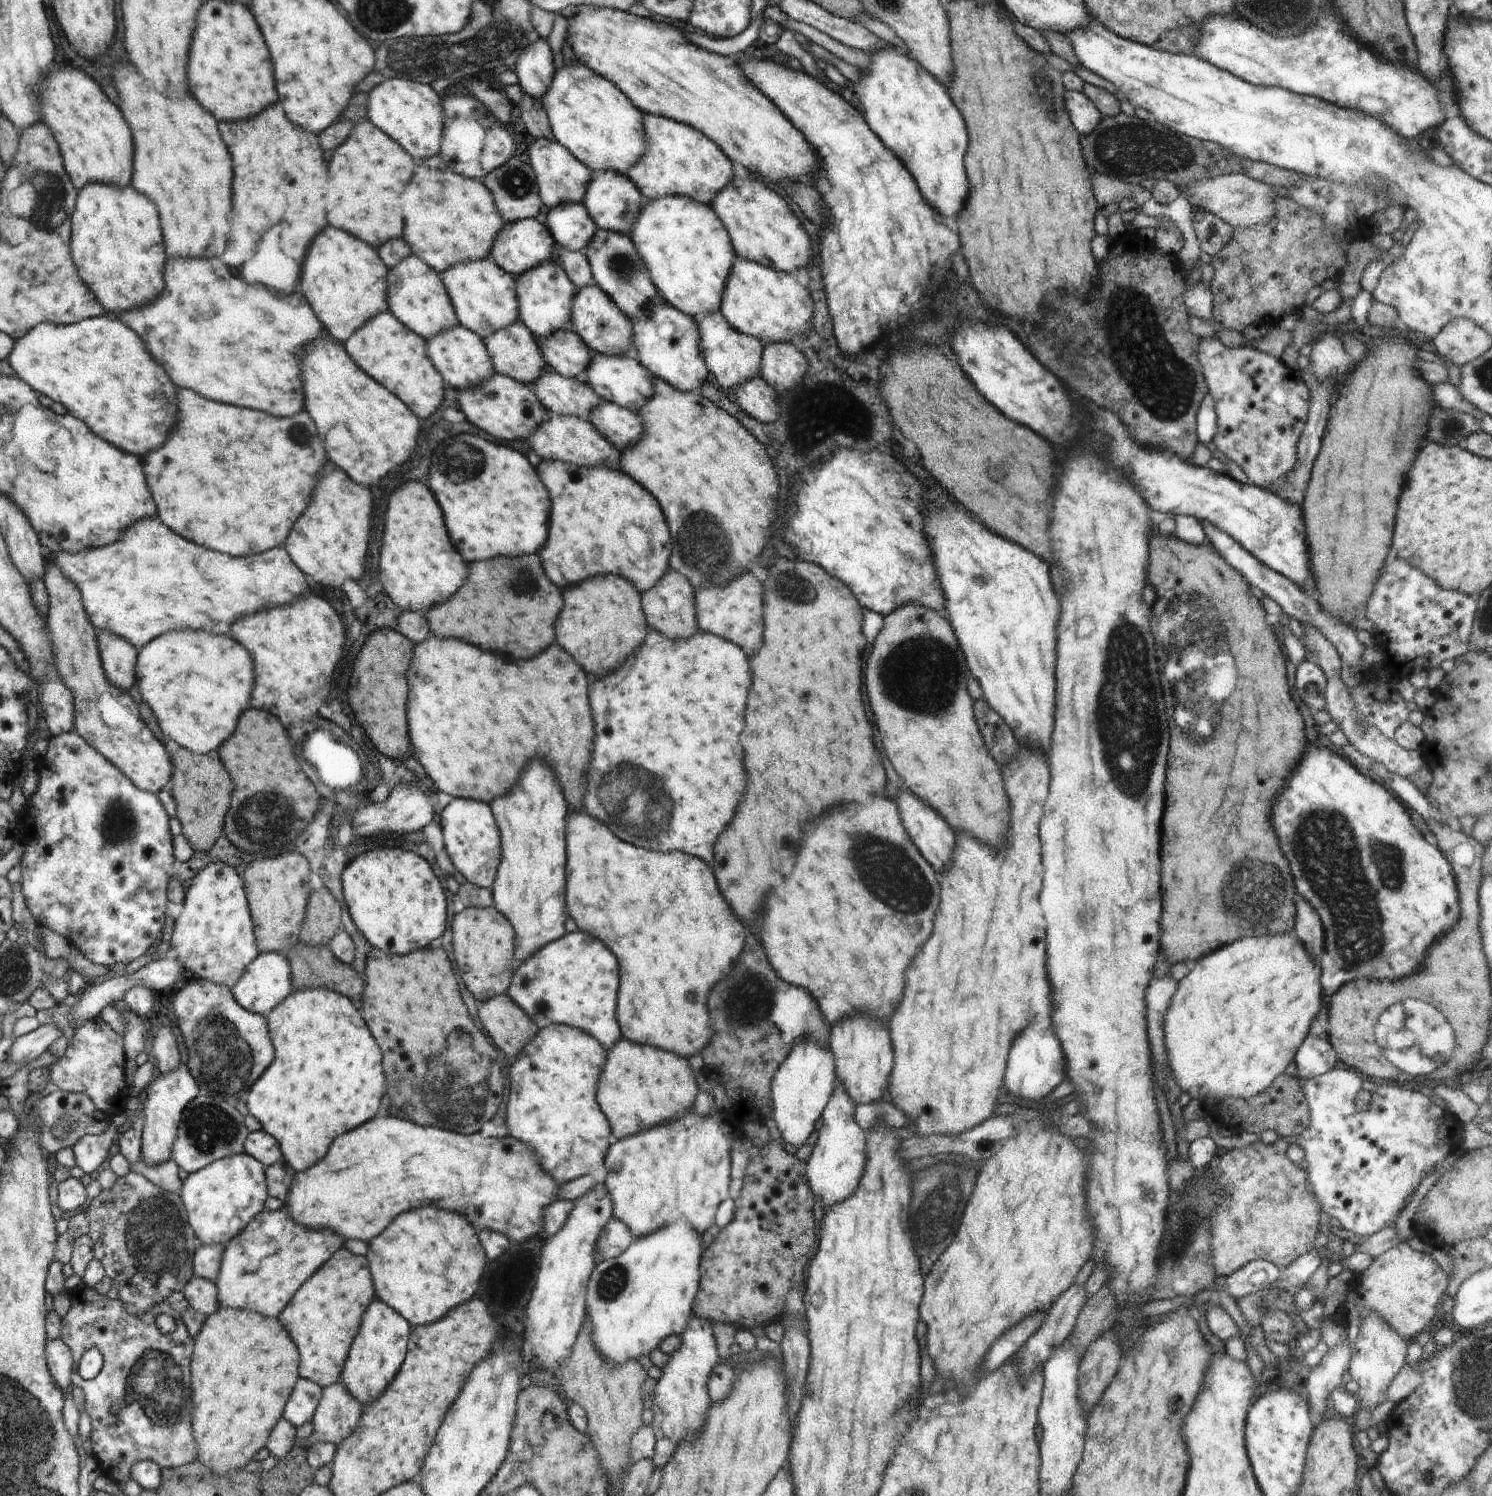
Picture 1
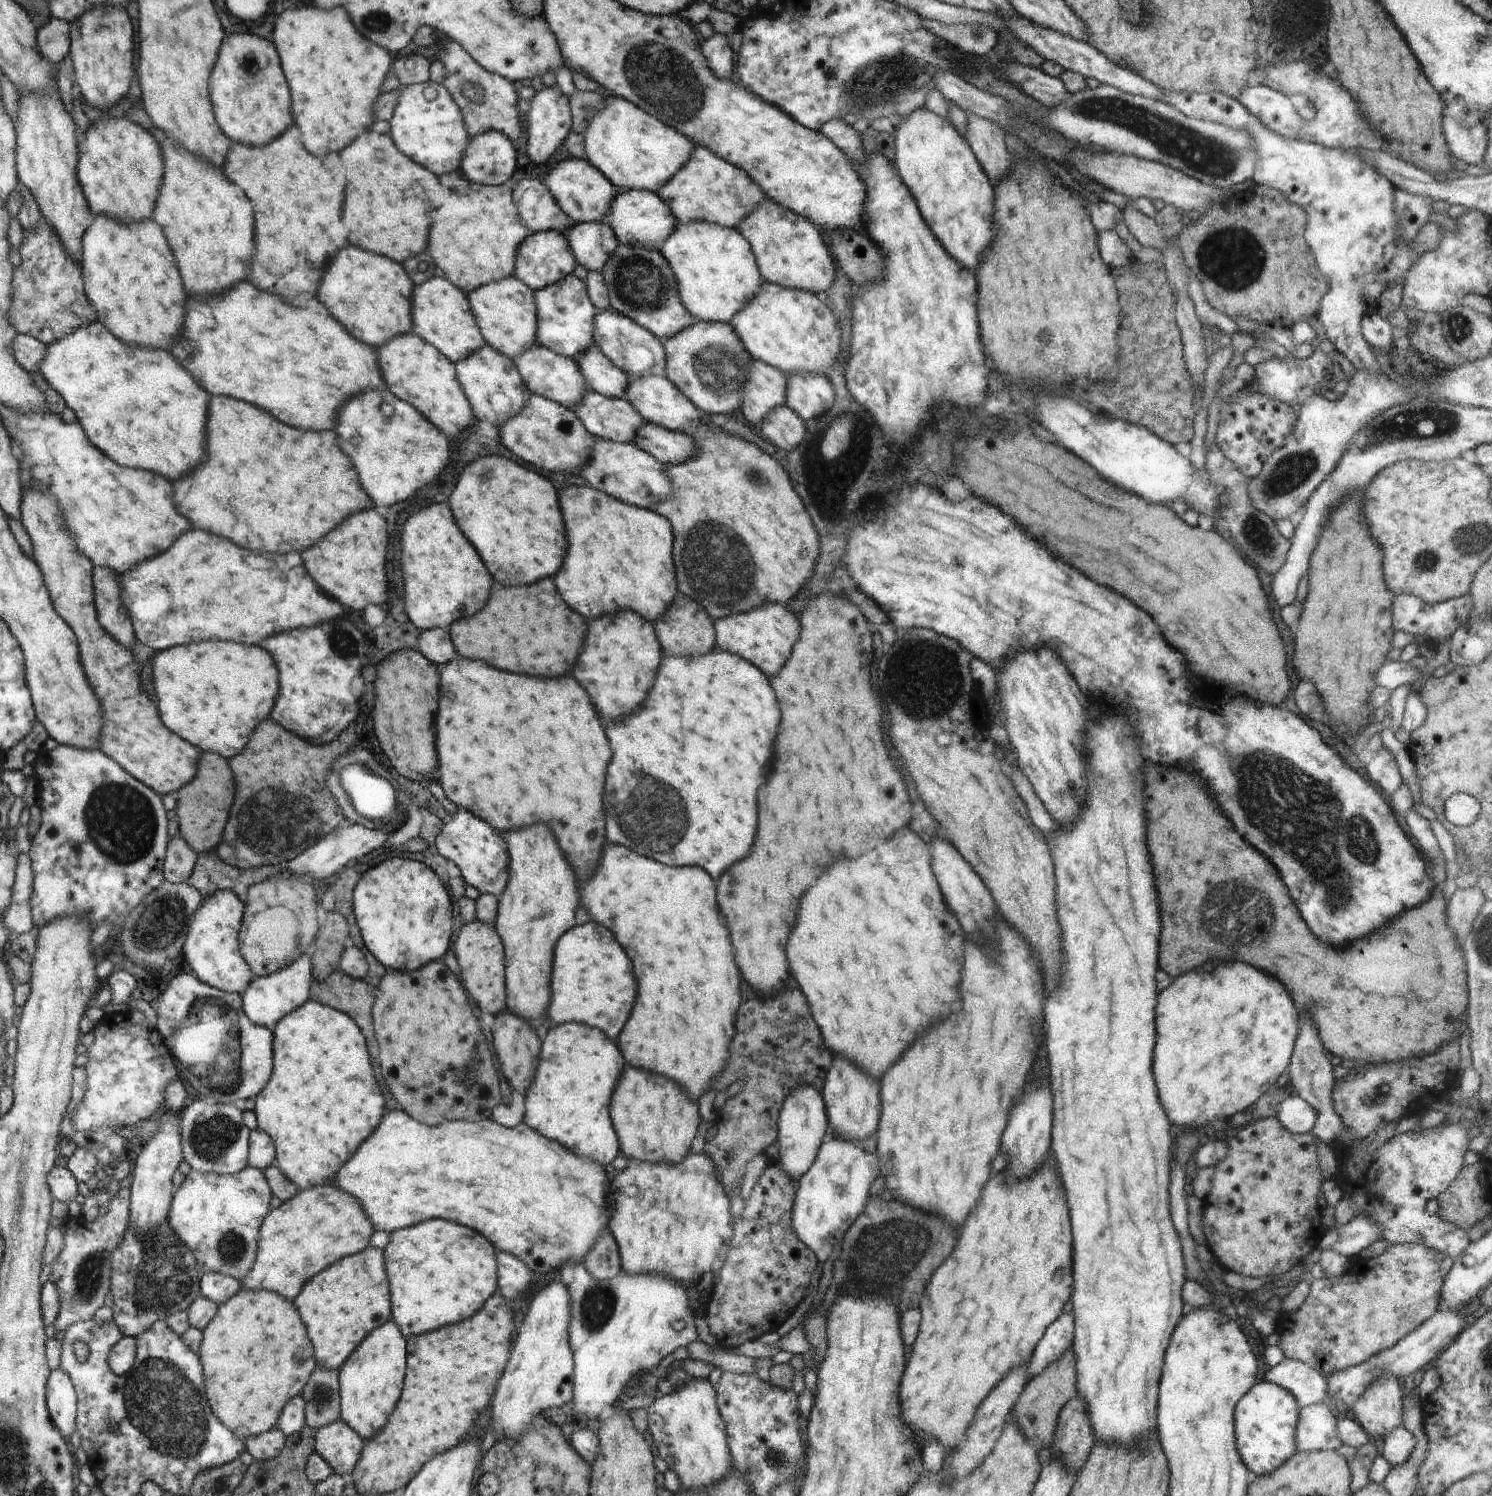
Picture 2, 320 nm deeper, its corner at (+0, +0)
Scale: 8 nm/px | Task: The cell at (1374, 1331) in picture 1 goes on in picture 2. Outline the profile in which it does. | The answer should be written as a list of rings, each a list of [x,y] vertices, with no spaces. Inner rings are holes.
[[[1383,1375],[1376,1379],[1350,1408],[1350,1415],[1373,1438],[1386,1438],[1392,1430],[1403,1424],[1402,1381]]]

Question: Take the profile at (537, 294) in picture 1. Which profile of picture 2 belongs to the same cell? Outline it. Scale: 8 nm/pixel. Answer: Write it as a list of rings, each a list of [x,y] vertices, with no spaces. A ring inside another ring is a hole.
[[[568,275],[550,287],[535,291],[535,304],[537,306],[537,338],[536,345],[540,345],[552,352],[574,360],[589,345],[594,345],[595,308],[587,292],[587,285],[575,275]]]

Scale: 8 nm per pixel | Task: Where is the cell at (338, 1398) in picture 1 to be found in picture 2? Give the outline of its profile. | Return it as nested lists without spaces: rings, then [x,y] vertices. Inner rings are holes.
[[[336,1419],[332,1424],[316,1430],[316,1452],[331,1467],[336,1475],[352,1478],[352,1472],[355,1470],[364,1448],[362,1437],[342,1419]]]

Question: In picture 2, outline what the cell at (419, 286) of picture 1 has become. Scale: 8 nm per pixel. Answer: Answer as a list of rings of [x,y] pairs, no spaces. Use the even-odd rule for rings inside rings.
[[[438,272],[426,282],[415,285],[412,306],[412,333],[428,341],[428,344],[435,345],[451,361],[466,359],[468,355],[487,345],[476,324],[467,293],[457,285],[453,285],[442,273]]]

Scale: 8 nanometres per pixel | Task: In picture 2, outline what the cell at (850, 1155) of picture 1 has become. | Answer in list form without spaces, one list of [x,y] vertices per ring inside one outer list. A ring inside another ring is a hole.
[[[829,1138],[821,1144],[814,1164],[804,1173],[795,1190],[792,1224],[796,1236],[814,1252],[820,1265],[825,1260],[834,1246],[840,1244],[843,1236],[851,1224],[864,1212],[864,1207],[869,1199],[868,1190],[879,1179],[879,1158],[877,1154],[869,1154],[863,1147],[854,1146],[844,1140]]]

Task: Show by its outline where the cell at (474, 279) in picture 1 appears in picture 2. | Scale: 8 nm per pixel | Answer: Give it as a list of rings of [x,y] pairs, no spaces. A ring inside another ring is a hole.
[[[514,274],[470,291],[467,296],[487,345],[513,359],[535,344],[538,328],[535,290],[518,280]]]

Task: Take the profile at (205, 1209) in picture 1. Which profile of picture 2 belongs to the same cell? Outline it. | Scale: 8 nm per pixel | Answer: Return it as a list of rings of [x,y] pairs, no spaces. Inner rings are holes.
[[[245,1168],[236,1175],[217,1175],[216,1173],[201,1173],[195,1170],[191,1170],[189,1174],[185,1175],[183,1183],[174,1189],[174,1202],[171,1203],[170,1218],[167,1220],[171,1229],[175,1235],[193,1252],[195,1261],[198,1264],[200,1272],[206,1273],[222,1273],[223,1275],[235,1278],[238,1282],[242,1281],[247,1273],[251,1272],[251,1268],[255,1264],[258,1241],[260,1240],[260,1227],[264,1217],[270,1212],[270,1198],[272,1193],[270,1192],[269,1182],[266,1182],[264,1178],[265,1173],[257,1168]]]

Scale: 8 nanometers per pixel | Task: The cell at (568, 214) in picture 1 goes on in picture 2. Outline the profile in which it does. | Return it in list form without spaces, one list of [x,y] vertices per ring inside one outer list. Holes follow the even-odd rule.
[[[603,221],[575,223],[566,237],[579,264],[588,271],[599,273],[620,243],[612,228]]]

